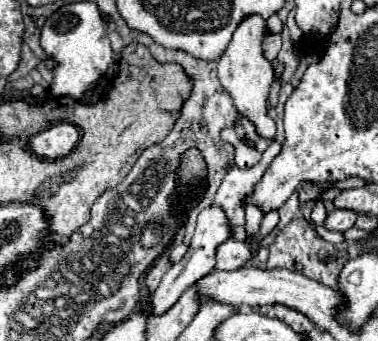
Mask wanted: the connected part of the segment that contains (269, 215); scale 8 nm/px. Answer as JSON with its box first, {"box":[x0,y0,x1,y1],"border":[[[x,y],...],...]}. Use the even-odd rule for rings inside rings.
{"box":[248,210,280,242],"border":[[[270,210],[270,212],[266,212],[264,218],[262,218],[262,222],[260,222],[260,230],[258,230],[258,234],[256,234],[254,238],[248,238],[248,240],[256,240],[256,242],[260,242],[262,238],[266,238],[266,236],[278,226],[278,222],[280,222],[278,210]]]}

